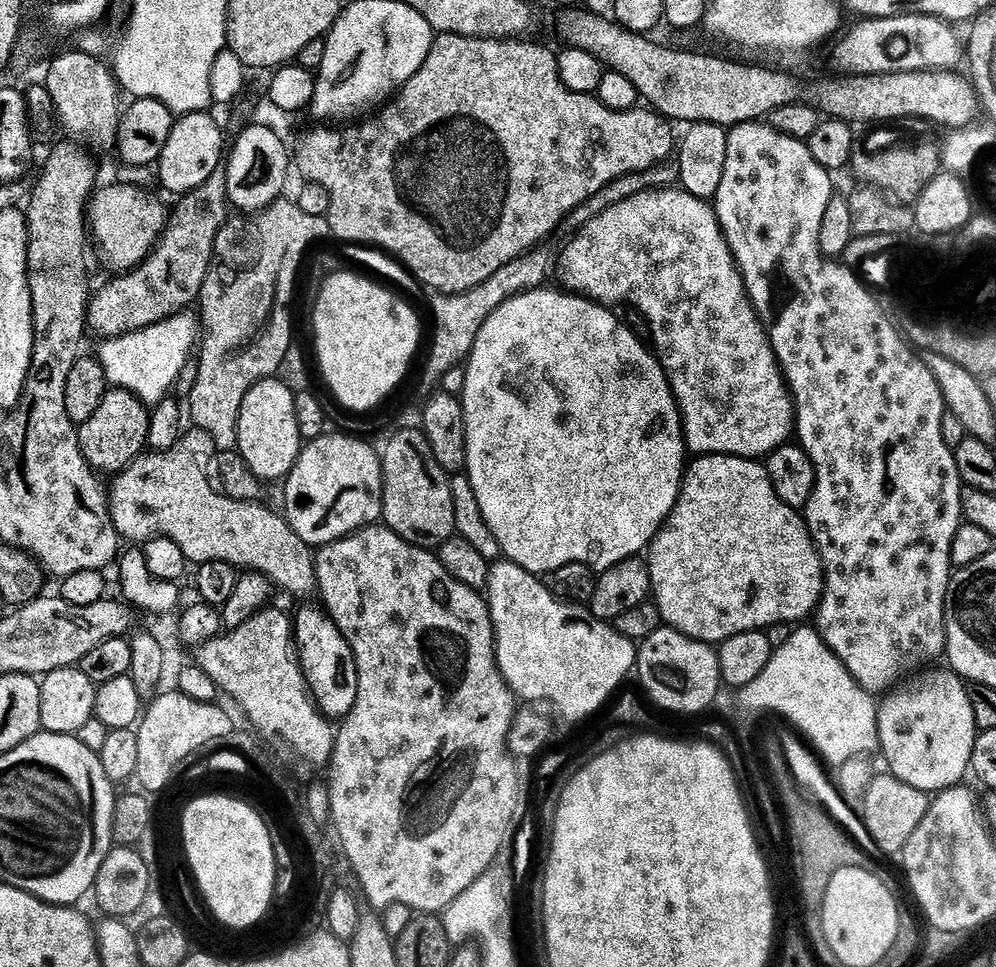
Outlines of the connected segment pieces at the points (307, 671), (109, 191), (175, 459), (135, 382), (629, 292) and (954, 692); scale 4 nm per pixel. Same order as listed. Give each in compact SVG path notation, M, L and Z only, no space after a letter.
M304 608L294 616L294 644L299 651L304 675L308 677L310 690L320 711L330 718L343 718L348 715L358 698L360 675L346 638L331 616L317 608Z
M108 184L105 188L102 186L97 187L95 191L92 192L90 199L86 204L86 228L90 233L90 240L96 243L96 256L100 259L100 264L104 268L109 268L110 273L112 274L121 274L131 271L133 268L139 268L141 264L144 263L144 260L147 259L152 253L152 249L156 247L156 244L160 242L160 238L164 233L165 228L168 226L168 221L170 217L169 209L164 209L164 204L155 196L152 192L147 192L144 188L139 188L136 184Z
M193 427L192 432L185 431L180 440L170 450L165 452L149 451L141 454L134 463L124 469L110 484L110 503L112 506L112 521L118 534L125 541L153 540L156 536L165 536L178 546L182 546L182 554L193 565L199 566L217 560L231 564L237 570L260 572L272 581L277 589L289 592L292 596L308 596L317 591L316 562L313 549L288 525L287 520L279 511L267 508L264 502L251 500L232 500L217 490L208 481L210 465L218 451L214 438L200 428Z
M187 311L177 312L156 324L105 339L98 352L109 385L133 392L149 406L155 406L173 391L176 379L190 363L191 354L198 344L198 320Z
M675 187L671 188L660 188L656 192L643 192L642 194L636 194L634 198L626 198L622 202L618 202L614 206L605 208L599 211L596 217L577 234L576 238L569 244L568 249L564 252L564 257L559 257L558 260L558 276L564 279L563 284L567 289L573 290L574 292L583 295L605 305L615 305L615 300L629 300L630 303L634 304L638 311L648 319L648 328L652 331L651 343L654 345L654 351L657 356L660 357L660 365L664 367L664 371L668 374L668 381L672 387L672 392L676 395L676 405L680 408L680 419L684 426L684 443L689 453L695 454L696 456L741 456L744 460L754 460L757 458L764 458L771 454L775 448L781 448L784 444L789 443L790 437L794 432L794 425L796 422L796 414L794 411L794 405L792 402L791 395L788 390L788 385L784 379L784 374L780 370L780 364L776 361L776 355L772 349L772 343L768 341L768 331L764 329L764 325L760 322L760 316L754 310L754 306L750 303L748 298L748 292L744 289L744 279L740 277L740 269L736 267L736 259L732 257L732 251L728 245L728 239L724 236L724 230L720 227L720 221L716 218L716 209L707 199L700 199L690 195L690 193L683 190L677 190Z
M932 670L921 671L889 691L879 701L876 721L887 771L918 790L935 794L969 775L978 729L965 681L951 670L928 671Z

